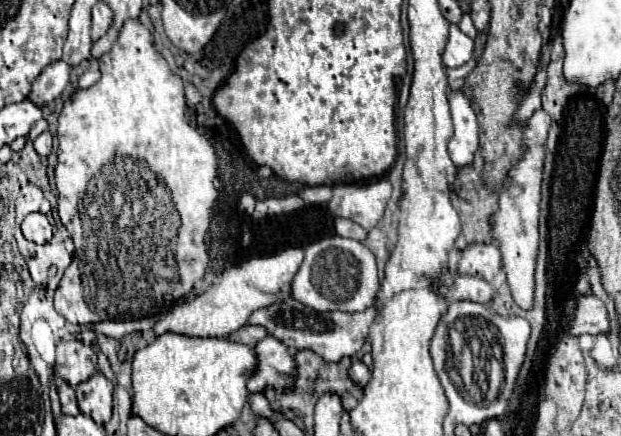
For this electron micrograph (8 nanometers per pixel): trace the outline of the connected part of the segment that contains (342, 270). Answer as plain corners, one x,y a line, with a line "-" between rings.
324,237
304,249
304,261
294,277
292,295
314,311
364,311
374,305
380,289
374,253
356,239

